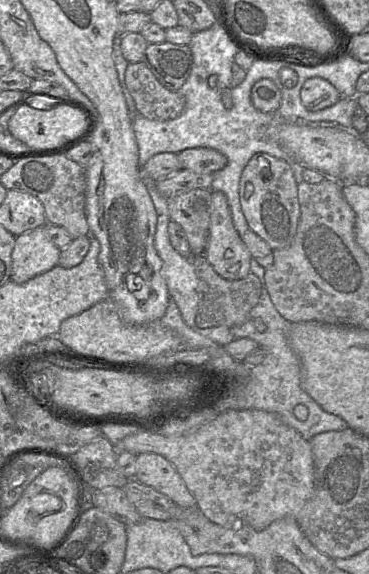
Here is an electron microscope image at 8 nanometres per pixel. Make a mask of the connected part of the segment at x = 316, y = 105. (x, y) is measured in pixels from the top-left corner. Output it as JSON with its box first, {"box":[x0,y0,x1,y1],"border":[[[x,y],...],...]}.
{"box":[300,77,341,111],"border":[[[320,77],[307,79],[300,91],[303,106],[309,111],[319,111],[334,105],[341,97],[338,90]]]}

